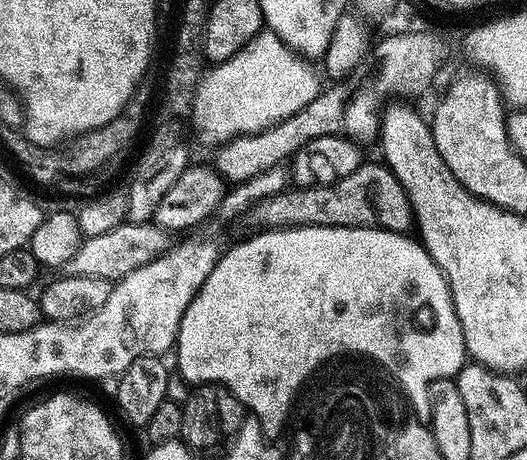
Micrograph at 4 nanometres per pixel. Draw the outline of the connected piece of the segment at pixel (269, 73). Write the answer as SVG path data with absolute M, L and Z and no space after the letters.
M262 30L242 50L211 67L201 77L190 121L197 138L218 148L247 134L261 132L298 113L319 95L318 80L307 64L271 30Z

